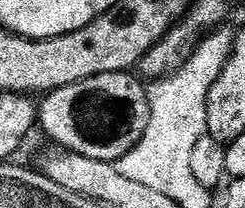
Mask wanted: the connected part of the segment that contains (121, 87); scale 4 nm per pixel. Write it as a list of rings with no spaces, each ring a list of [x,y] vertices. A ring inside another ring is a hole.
[[[130,72],[96,74],[72,86],[64,86],[54,92],[45,93],[38,104],[38,124],[46,131],[48,139],[58,143],[55,145],[59,149],[84,154],[84,158],[96,158],[112,164],[132,151],[140,142],[140,138],[144,138],[144,130],[148,130],[150,103],[146,90],[147,85]]]

